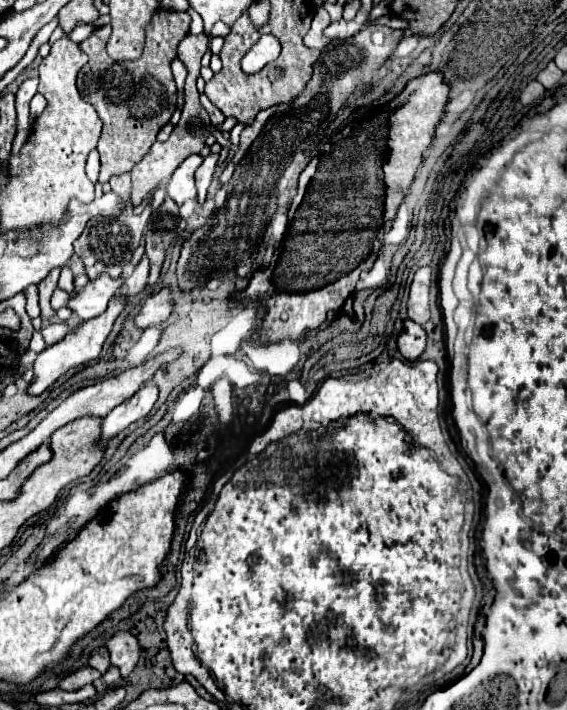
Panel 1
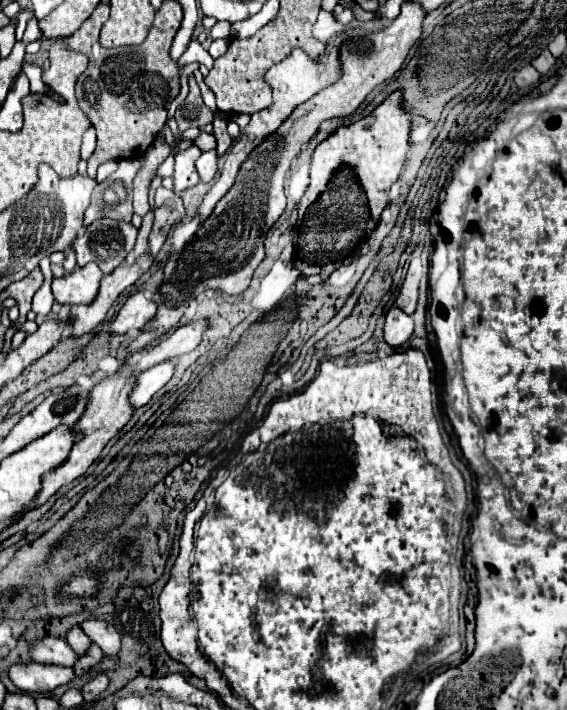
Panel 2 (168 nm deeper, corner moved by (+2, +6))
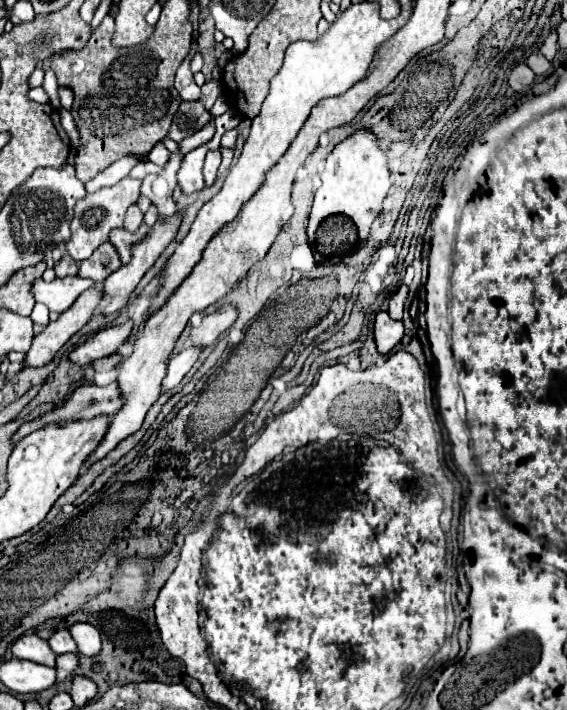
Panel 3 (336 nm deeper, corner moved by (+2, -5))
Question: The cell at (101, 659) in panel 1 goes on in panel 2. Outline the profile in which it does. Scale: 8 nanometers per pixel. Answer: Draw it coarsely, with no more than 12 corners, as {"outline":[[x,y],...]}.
{"outline":[[80,626],[68,630],[66,642],[76,654],[88,650],[90,640]]}

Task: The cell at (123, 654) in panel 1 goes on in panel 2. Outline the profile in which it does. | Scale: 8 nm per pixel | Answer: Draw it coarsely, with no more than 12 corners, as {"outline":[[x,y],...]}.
{"outline":[[84,620],[80,628],[104,656],[120,650],[120,634],[104,620]]}

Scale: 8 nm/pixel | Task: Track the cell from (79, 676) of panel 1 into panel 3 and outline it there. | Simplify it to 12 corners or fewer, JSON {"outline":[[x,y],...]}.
{"outline":[[22,635],[12,653],[18,659],[56,667],[56,653],[38,635]]}

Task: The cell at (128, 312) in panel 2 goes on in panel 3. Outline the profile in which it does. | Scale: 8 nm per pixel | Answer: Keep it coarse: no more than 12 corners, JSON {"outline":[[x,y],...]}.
{"outline":[[134,321],[98,331],[70,353],[84,367],[116,353],[132,337]]}

